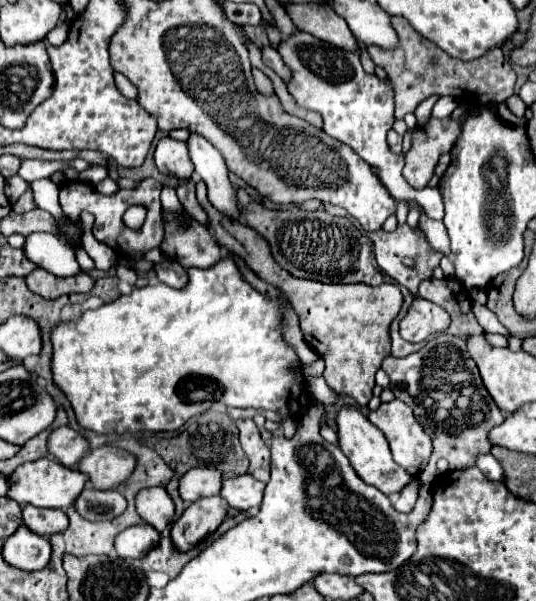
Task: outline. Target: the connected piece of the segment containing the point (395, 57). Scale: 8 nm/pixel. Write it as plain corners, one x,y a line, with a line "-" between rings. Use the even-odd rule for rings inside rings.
391,16
393,30
399,36
397,50
383,50
377,46
369,46
369,56
377,66
383,66
387,76
395,88
395,118
403,118
407,112
413,112
419,102
429,96
453,96
463,104
473,106
495,106
513,96
515,88
515,72
511,64
505,60
501,48
489,50
485,56
463,62
453,56
447,56
441,48
437,48
431,40
425,40
419,32
411,28
411,24
401,16

